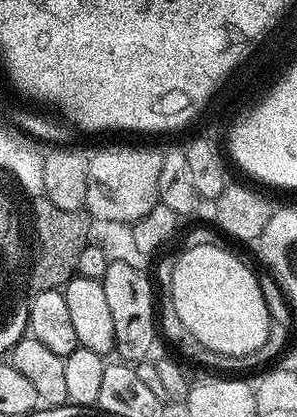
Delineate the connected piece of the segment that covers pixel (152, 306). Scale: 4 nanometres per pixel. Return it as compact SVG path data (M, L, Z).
M111 261L101 282L105 289L105 301L109 301L109 313L113 313L115 351L123 354L120 356L127 361L145 358L155 343L155 335L157 339L157 295L152 280L147 280L131 263Z

